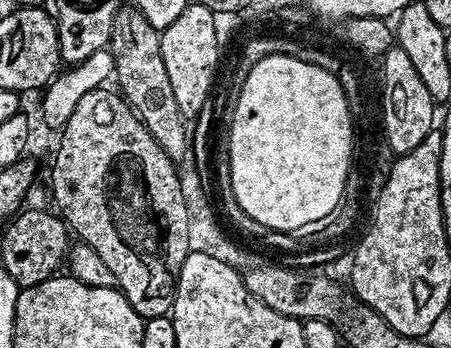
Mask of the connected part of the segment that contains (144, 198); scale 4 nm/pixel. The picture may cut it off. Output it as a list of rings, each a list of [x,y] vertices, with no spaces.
[[[108,86],[96,87],[91,93],[83,96],[79,105],[75,105],[75,113],[71,113],[71,121],[67,121],[67,125],[60,132],[61,144],[58,145],[57,156],[53,159],[53,199],[57,202],[56,210],[71,228],[72,234],[80,242],[95,249],[95,253],[99,253],[99,257],[103,257],[103,265],[107,265],[107,269],[111,269],[111,273],[115,273],[117,287],[131,305],[131,309],[135,309],[135,313],[139,313],[144,320],[154,319],[169,315],[173,310],[173,302],[177,296],[177,278],[183,269],[183,261],[190,252],[188,249],[187,207],[184,205],[183,192],[180,189],[178,164],[171,162],[167,153],[163,153],[163,149],[155,141],[155,137],[151,137],[151,133],[141,124],[141,118],[133,112],[132,107],[125,102],[124,98],[116,90],[113,90],[114,92],[109,90]]]

